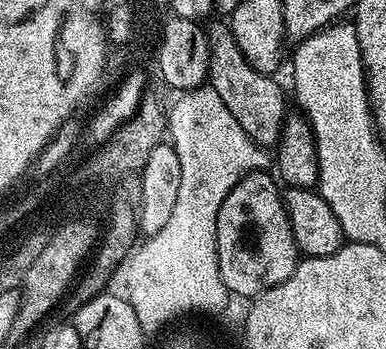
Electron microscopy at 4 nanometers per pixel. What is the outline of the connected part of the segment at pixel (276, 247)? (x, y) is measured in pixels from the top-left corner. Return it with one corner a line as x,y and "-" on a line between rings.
266,171
249,173
228,191
228,199
216,219
216,243
220,275
231,294
253,299
272,287
284,283
296,271
300,254
286,214
283,190

